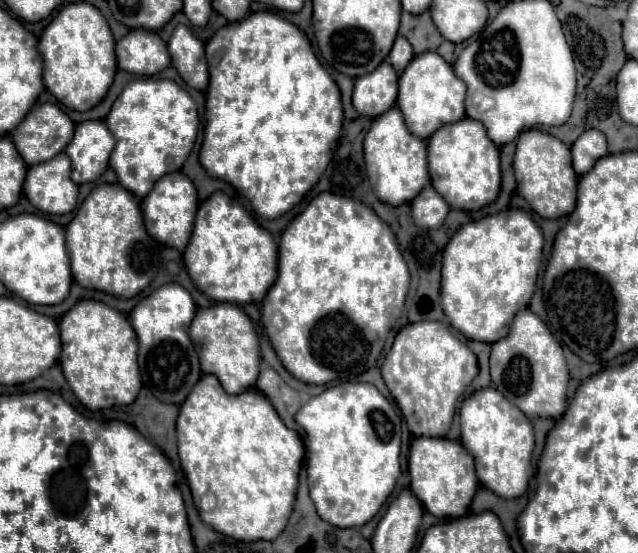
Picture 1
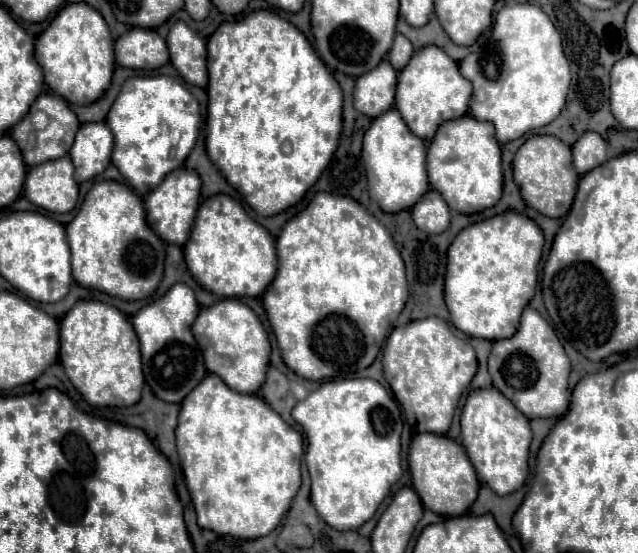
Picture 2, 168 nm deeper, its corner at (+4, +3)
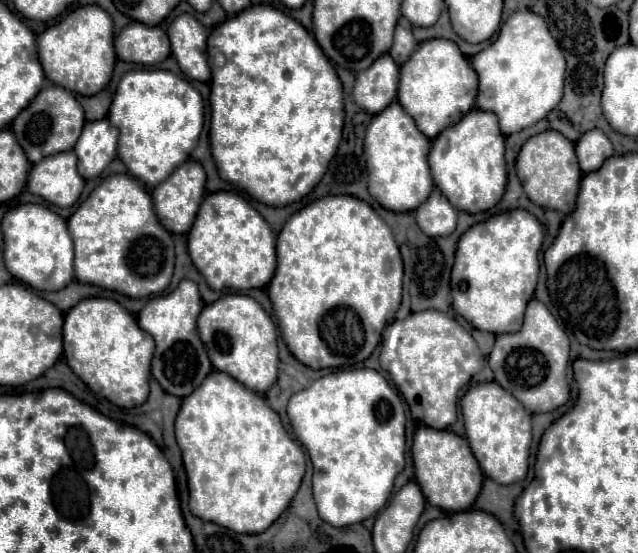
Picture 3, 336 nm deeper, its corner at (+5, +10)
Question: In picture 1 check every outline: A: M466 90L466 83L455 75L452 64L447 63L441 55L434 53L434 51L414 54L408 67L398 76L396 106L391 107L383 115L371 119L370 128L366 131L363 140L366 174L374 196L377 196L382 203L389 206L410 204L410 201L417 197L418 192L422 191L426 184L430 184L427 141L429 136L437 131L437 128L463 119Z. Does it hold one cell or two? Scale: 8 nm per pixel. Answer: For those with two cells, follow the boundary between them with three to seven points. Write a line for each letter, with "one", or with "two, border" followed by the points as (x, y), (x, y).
A: two, border (396, 105), (408, 129), (426, 141)

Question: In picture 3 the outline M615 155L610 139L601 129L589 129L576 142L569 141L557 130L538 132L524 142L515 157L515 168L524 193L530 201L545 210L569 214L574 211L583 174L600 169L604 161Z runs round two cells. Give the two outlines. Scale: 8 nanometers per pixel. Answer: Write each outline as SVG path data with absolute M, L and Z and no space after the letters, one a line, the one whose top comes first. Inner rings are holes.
M589 129L575 142L575 155L583 174L600 169L604 161L615 155L610 139L601 129Z
M557 130L538 132L524 142L515 157L515 164L517 177L530 201L540 208L564 215L574 211L583 176L575 155L575 142L569 141Z

